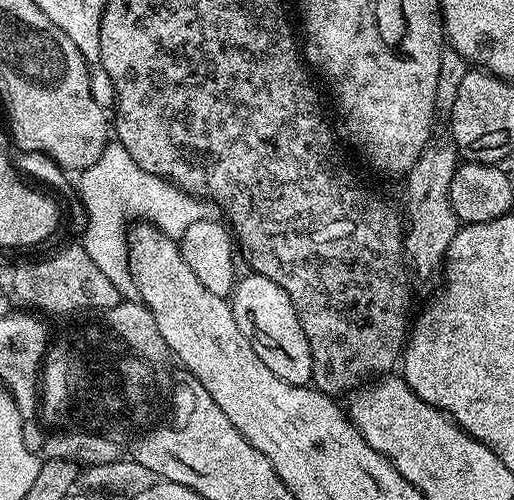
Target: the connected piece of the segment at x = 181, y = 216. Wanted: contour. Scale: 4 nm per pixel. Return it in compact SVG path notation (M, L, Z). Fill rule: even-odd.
M118 142L108 143L106 150L84 172L78 173L77 191L83 201L85 227L81 247L101 269L101 274L117 286L120 297L127 302L139 300L137 282L131 277L131 262L127 253L127 234L132 222L155 225L167 236L176 238L185 234L193 222L201 222L212 215L212 205L202 198L190 196L170 180L162 180L143 172L129 156L129 150ZM131 220L131 221L130 221ZM128 223L128 224L127 224Z

